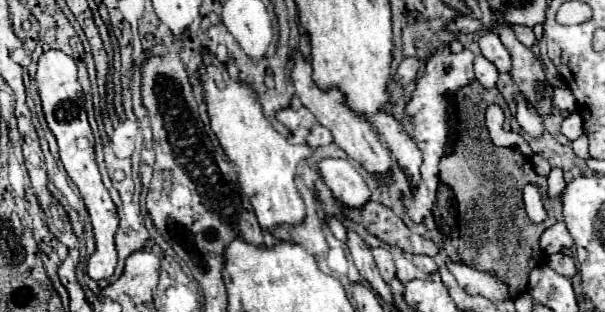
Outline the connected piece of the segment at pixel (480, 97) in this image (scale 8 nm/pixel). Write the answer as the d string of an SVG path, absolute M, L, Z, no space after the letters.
M478 80L456 92L458 110L458 140L450 156L440 160L440 180L448 184L458 200L460 210L460 246L458 252L464 264L478 270L494 270L508 286L510 294L520 294L528 286L528 274L532 268L544 262L540 250L540 232L562 220L560 198L552 198L552 210L542 224L534 224L522 202L522 188L532 182L546 188L546 178L534 172L532 160L522 156L514 148L496 148L488 136L484 124L484 112L490 104L498 104L504 114L504 130L510 130L512 114L502 94L496 88L484 88Z

